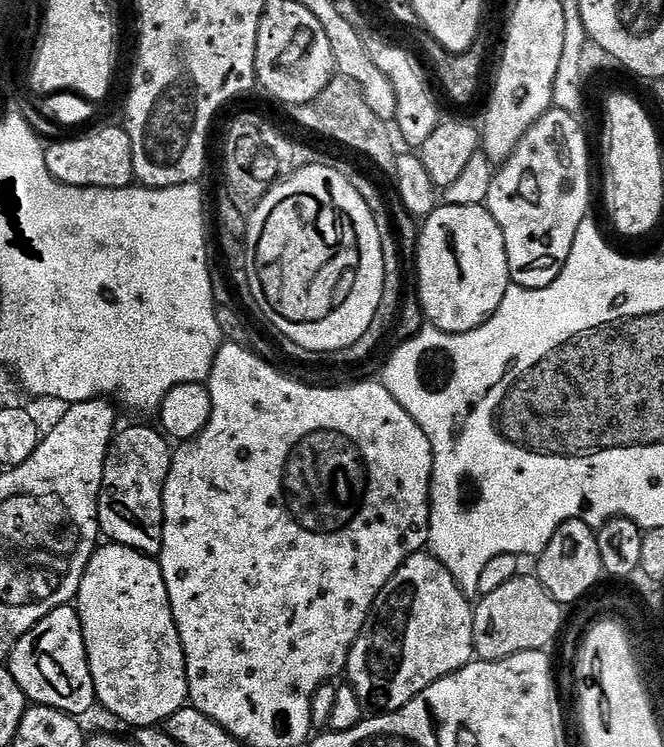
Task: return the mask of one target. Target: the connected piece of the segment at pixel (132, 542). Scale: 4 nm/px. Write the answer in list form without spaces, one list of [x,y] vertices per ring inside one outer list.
[[[121,427],[115,435],[113,435],[112,444],[108,447],[108,457],[104,463],[104,477],[102,478],[102,486],[100,487],[100,501],[96,504],[96,519],[98,521],[98,528],[103,535],[104,532],[108,535],[107,539],[111,541],[111,543],[121,544],[127,548],[133,548],[134,550],[144,553],[146,556],[156,558],[160,555],[160,547],[162,546],[162,538],[164,537],[164,483],[170,474],[173,449],[171,447],[168,448],[169,441],[166,439],[163,431],[157,430],[155,427],[153,427],[154,429],[122,428],[123,427]]]

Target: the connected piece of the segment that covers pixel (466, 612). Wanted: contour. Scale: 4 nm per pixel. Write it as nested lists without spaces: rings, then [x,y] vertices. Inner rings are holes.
[[[423,551],[413,552],[411,556],[406,557],[404,565],[392,575],[390,582],[386,582],[386,586],[378,594],[378,598],[369,610],[366,622],[362,626],[358,638],[352,643],[352,649],[348,655],[346,680],[347,683],[351,684],[354,694],[358,694],[358,698],[365,709],[376,714],[397,712],[399,708],[406,706],[406,702],[410,702],[418,694],[422,694],[422,690],[426,690],[426,686],[430,686],[441,680],[442,677],[449,676],[451,672],[457,672],[459,668],[464,668],[467,664],[472,663],[474,659],[474,604],[473,601],[468,600],[471,599],[461,590],[458,582],[454,582],[450,570],[446,570],[446,566],[442,566],[442,562],[437,560],[435,556]]]

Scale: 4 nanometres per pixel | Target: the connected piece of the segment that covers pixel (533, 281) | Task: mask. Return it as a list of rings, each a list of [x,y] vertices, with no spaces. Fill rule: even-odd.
[[[553,107],[518,142],[504,164],[495,169],[486,205],[488,213],[498,222],[502,238],[506,238],[506,258],[512,284],[518,288],[545,288],[562,274],[578,234],[578,226],[589,219],[588,203],[592,200],[592,172],[588,169],[588,140],[575,115]]]

